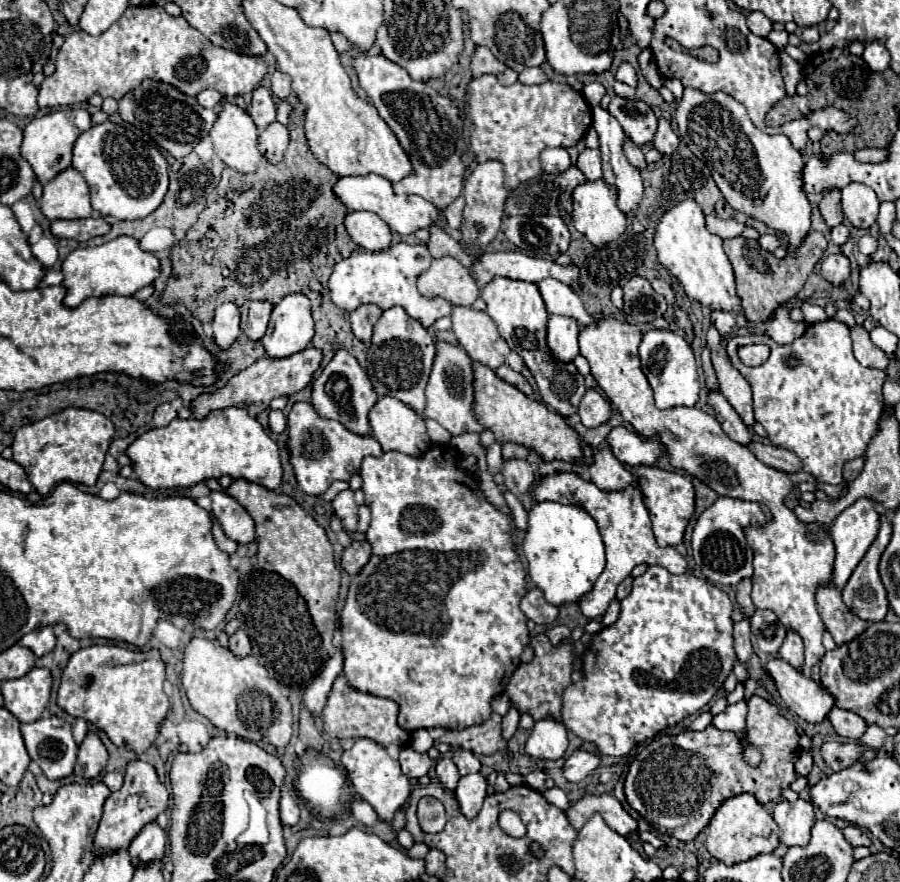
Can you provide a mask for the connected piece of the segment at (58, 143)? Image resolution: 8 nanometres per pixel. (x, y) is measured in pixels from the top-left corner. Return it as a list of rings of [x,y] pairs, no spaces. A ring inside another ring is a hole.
[[[57,109],[53,113],[47,113],[43,117],[35,117],[23,131],[23,145],[21,145],[21,157],[33,167],[35,177],[41,185],[51,181],[55,175],[59,175],[63,169],[71,167],[71,151],[75,139],[91,127],[91,117],[87,111],[65,111]]]

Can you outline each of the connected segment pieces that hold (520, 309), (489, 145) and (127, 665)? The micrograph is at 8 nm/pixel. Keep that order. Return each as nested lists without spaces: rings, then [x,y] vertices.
[[[493,277],[483,289],[481,299],[487,303],[487,315],[497,323],[501,337],[507,341],[507,345],[523,357],[529,371],[533,373],[537,387],[541,391],[543,403],[551,407],[555,413],[569,417],[577,413],[579,401],[583,399],[585,383],[583,377],[577,373],[573,363],[551,363],[549,349],[545,343],[547,335],[547,309],[541,299],[541,293],[535,283],[529,281],[515,281],[507,277]]]
[[[481,75],[475,77],[467,85],[467,117],[473,123],[473,133],[471,133],[471,149],[477,157],[477,161],[491,161],[497,159],[505,165],[505,187],[515,189],[519,183],[529,181],[537,175],[541,175],[541,165],[539,165],[539,153],[545,147],[573,147],[577,141],[587,133],[591,127],[591,109],[583,95],[575,91],[567,83],[541,83],[541,85],[523,85],[523,83],[513,83],[513,85],[501,85],[495,75]]]
[[[91,645],[71,655],[59,687],[57,705],[87,723],[93,723],[117,747],[127,747],[137,755],[147,751],[169,713],[169,697],[163,691],[165,665],[157,649],[129,651],[119,645]]]

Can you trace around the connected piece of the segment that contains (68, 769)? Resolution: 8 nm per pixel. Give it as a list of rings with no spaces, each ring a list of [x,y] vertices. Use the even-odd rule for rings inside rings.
[[[47,717],[47,719],[39,719],[35,723],[23,723],[21,735],[25,739],[25,747],[27,747],[29,757],[43,769],[47,779],[57,781],[57,779],[69,777],[73,773],[73,767],[77,761],[77,743],[73,741],[71,725],[65,719]]]

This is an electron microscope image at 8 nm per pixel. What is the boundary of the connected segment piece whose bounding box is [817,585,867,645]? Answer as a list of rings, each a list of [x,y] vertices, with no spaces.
[[[823,585],[817,591],[817,605],[819,613],[825,621],[827,631],[833,635],[837,645],[843,645],[847,641],[853,641],[867,629],[867,623],[851,613],[847,605],[843,603],[839,591],[833,585]]]

